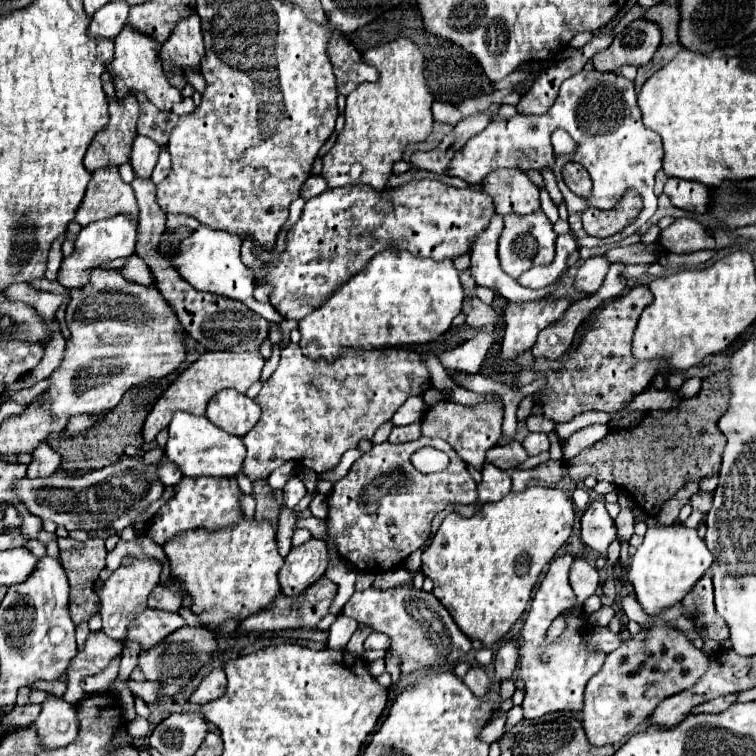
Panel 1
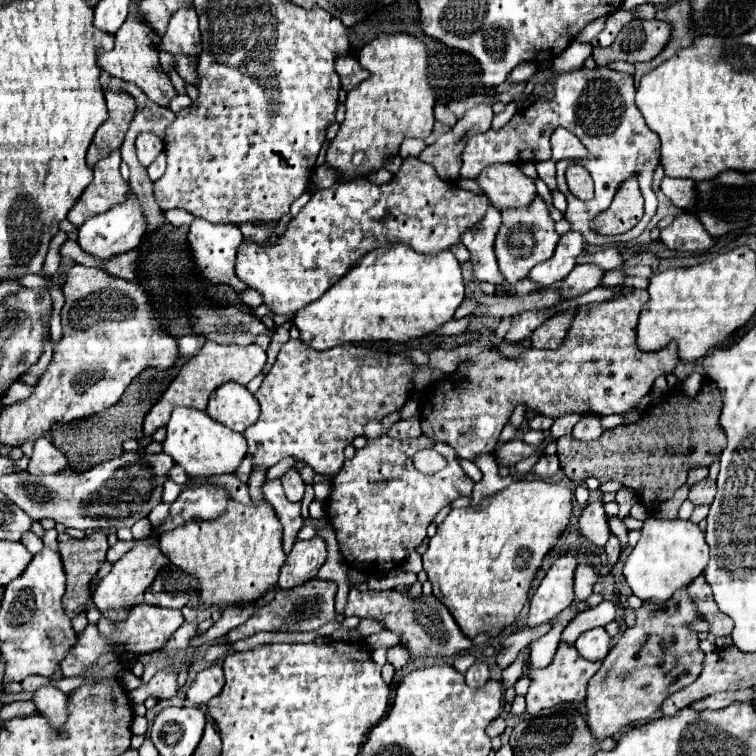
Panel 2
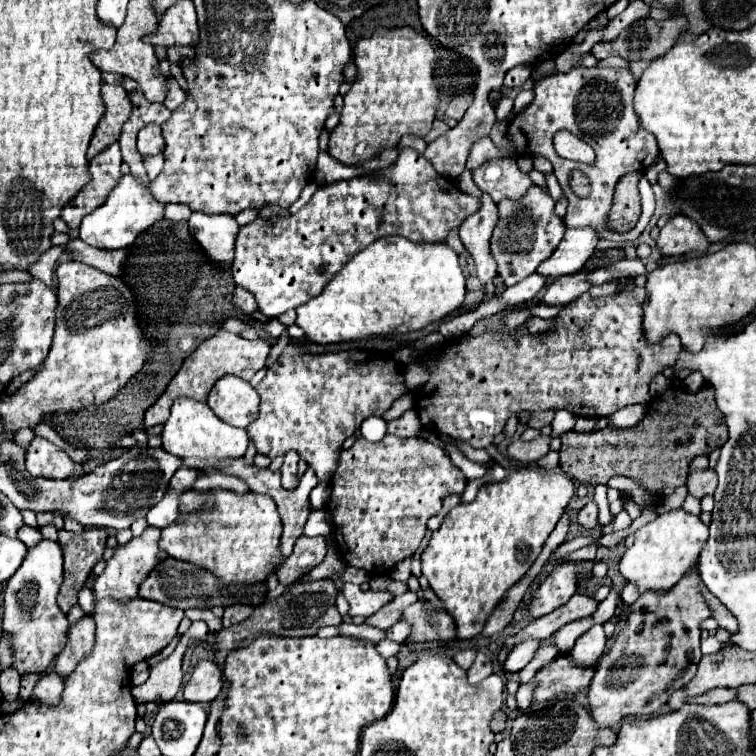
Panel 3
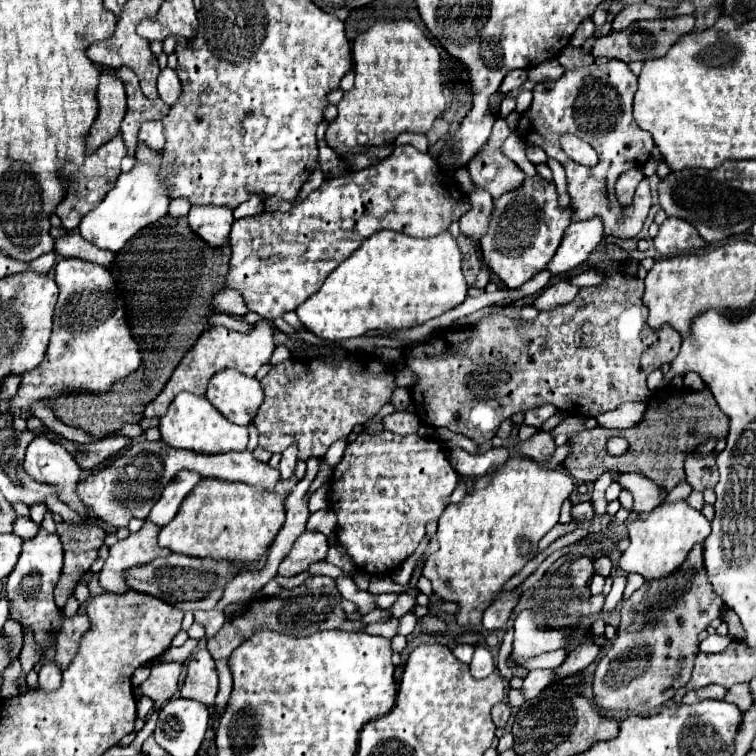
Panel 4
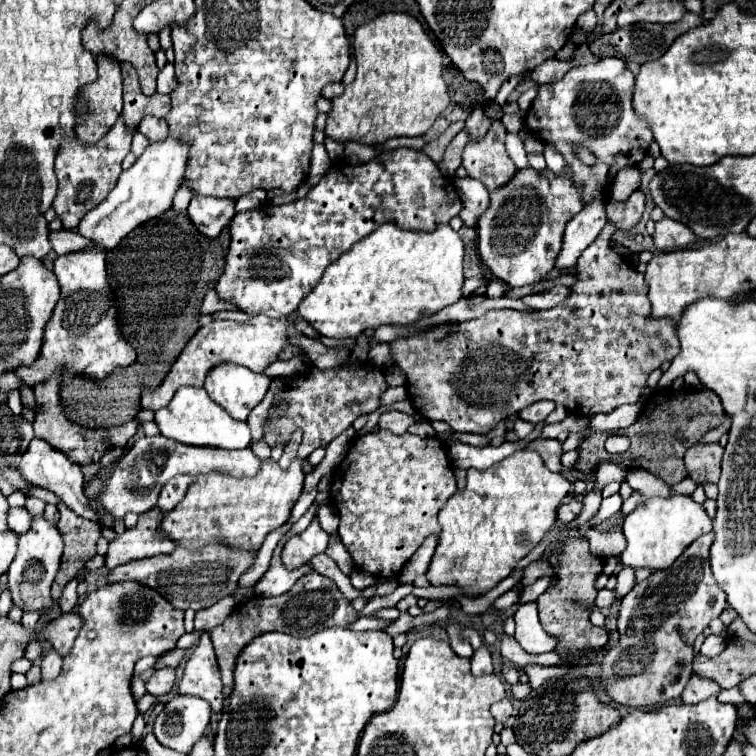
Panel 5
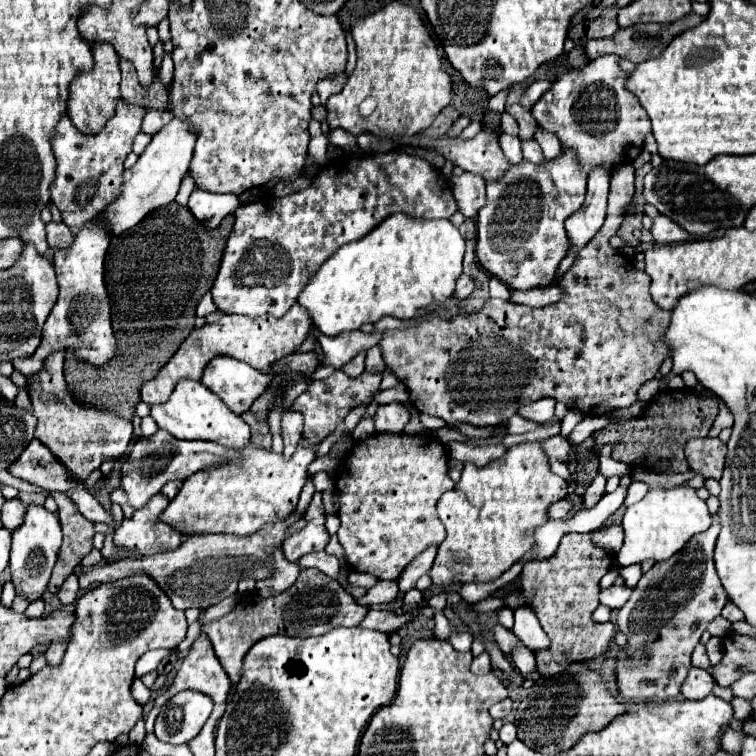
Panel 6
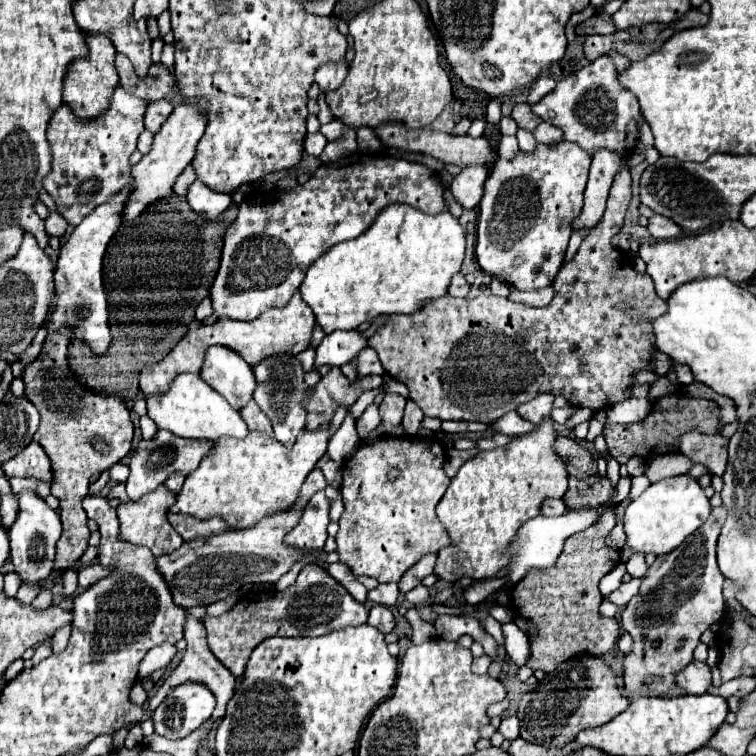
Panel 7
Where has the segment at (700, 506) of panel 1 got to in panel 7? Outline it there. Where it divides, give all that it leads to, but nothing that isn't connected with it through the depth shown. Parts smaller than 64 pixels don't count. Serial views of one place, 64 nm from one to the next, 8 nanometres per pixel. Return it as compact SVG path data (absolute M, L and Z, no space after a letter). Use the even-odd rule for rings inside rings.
M696 428L680 436L680 452L698 464L708 466L710 474L722 476L728 464L728 438L708 436Z

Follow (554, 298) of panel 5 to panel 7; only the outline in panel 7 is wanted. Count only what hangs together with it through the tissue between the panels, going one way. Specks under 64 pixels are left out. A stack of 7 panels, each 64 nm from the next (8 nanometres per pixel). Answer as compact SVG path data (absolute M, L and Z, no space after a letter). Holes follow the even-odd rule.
M548 286L548 288L542 288L542 290L530 290L530 292L522 292L522 290L512 288L512 290L510 290L508 300L538 308L538 306L546 306L546 304L550 304L552 296L554 296L554 290L552 290L550 286Z

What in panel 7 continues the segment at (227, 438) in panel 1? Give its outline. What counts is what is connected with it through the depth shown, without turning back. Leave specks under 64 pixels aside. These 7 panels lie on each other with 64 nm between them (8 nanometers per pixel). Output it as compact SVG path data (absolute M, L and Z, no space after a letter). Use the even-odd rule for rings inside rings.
M178 374L170 388L164 394L146 396L148 416L156 422L158 428L170 430L182 438L198 438L198 440L218 440L220 436L244 438L248 434L248 426L242 420L240 412L234 410L214 388L210 388L200 374Z

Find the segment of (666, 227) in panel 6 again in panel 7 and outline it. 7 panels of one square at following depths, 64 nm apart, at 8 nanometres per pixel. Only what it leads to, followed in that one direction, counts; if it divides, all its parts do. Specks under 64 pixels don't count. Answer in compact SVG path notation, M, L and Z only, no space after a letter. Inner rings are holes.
M654 214L648 220L648 232L652 234L654 240L672 240L672 238L682 236L682 228L660 214Z

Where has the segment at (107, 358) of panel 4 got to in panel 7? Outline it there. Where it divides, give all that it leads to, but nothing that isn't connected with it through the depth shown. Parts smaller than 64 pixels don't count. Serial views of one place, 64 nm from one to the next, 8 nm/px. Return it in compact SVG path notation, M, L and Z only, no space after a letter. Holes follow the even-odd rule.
M132 184L124 186L118 194L114 194L108 202L100 204L94 212L90 212L62 242L58 266L54 272L56 280L56 294L58 306L48 324L48 330L56 328L74 328L72 336L80 338L90 344L92 352L104 354L110 344L110 330L108 330L108 304L106 294L102 288L102 258L110 236L120 228L126 202L132 194Z

